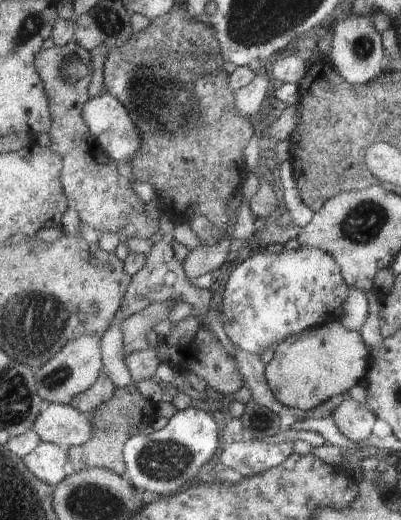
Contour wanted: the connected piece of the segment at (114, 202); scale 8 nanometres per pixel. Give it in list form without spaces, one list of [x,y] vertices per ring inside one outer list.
[[[73,40],[64,47],[55,45],[50,49],[41,49],[36,56],[36,69],[48,90],[52,110],[50,147],[64,158],[62,174],[68,206],[78,212],[81,222],[87,223],[101,235],[123,231],[124,237],[149,240],[159,232],[159,221],[145,215],[145,204],[131,188],[131,180],[117,170],[117,161],[96,142],[84,121],[82,112],[91,99],[89,87],[95,76],[91,54]]]

